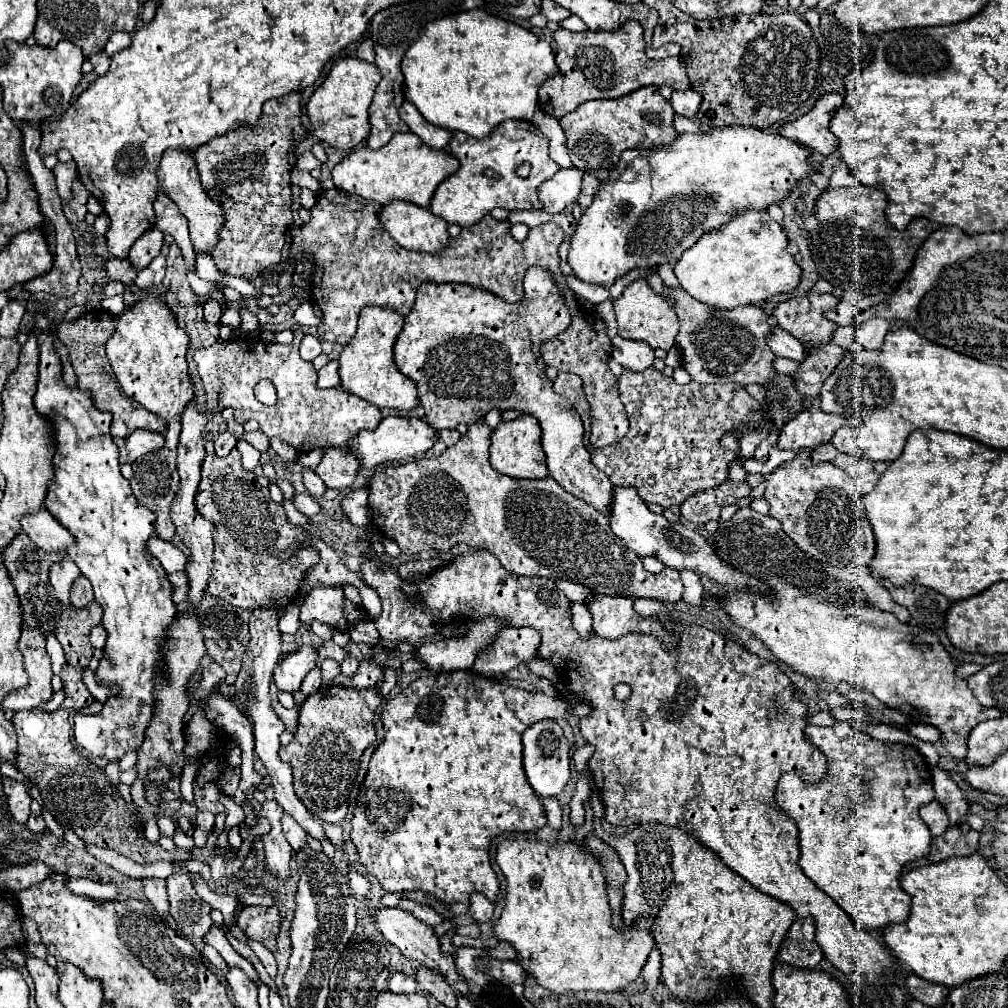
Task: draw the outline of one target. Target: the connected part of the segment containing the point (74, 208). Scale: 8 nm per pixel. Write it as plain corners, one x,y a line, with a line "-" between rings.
74,180
72,184
72,200
64,204
64,216
70,220
70,222
82,222
84,216
86,216
86,200
88,200
88,190
84,188
84,184
80,180

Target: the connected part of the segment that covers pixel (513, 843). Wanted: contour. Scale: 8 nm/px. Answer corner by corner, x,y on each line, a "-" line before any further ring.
512,838
512,840
508,840
508,842
498,844
498,848
496,848
496,864
498,864
500,870
504,872
506,880
508,880
508,886
506,886
506,906
504,906
504,912
502,912
500,920
498,920
496,926
494,926
494,932
496,932
496,936
498,936
500,940
506,940
506,942
510,942
510,944
516,948
518,958
520,958
520,966
522,966
526,972
534,974
534,978
538,980
540,986
552,990
554,994
568,994
568,992
580,992
580,990
612,992
612,990
622,990
622,988
626,988
628,984
632,984
632,982
638,978
638,974
640,974
640,970
642,970
642,966
644,966
644,962
646,962
646,958
648,958
648,954
650,954
650,950
654,948
654,940
652,940
652,936
650,936
648,930
646,930
646,920
648,920
648,918
646,918
646,916
644,916
644,918
638,918
636,922
632,922
632,924
626,928
626,932
612,928
612,908
608,908
608,890
606,890
604,870
602,870
600,860
598,860
598,858
592,858
592,854
588,852
588,848
584,848
584,844
578,844
578,842
574,842
574,840
564,840
564,842
548,844
548,842
528,842
528,840
524,840
524,838

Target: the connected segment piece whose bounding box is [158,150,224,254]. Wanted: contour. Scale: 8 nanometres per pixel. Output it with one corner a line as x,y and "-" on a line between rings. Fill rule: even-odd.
166,150
164,156
162,156
162,162
160,162
160,168
158,168
158,184
160,184
160,190
166,196
170,196
178,204
180,212
188,218
190,240
192,240
194,252
210,254
212,246
216,246
218,232
224,226
224,210
220,208
218,200
212,200
204,192
192,154
190,152
182,152
182,150
180,152
178,150

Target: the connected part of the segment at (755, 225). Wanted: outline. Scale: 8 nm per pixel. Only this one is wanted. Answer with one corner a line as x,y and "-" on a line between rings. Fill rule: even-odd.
744,210
716,232
700,236
676,262
674,274
690,296
712,308
732,310
758,304
774,294
792,292
800,282
800,266
786,252
786,244
788,238
782,226
770,220
766,210

